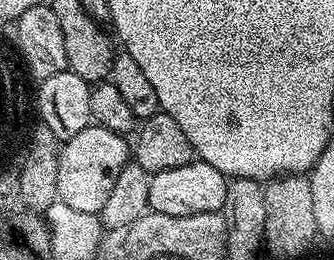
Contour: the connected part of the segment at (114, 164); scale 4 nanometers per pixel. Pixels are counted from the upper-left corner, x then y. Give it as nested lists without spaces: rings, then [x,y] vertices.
[[[92,126],[69,138],[59,149],[57,190],[62,207],[72,208],[75,214],[102,213],[117,174],[129,163],[129,144],[120,133]]]

